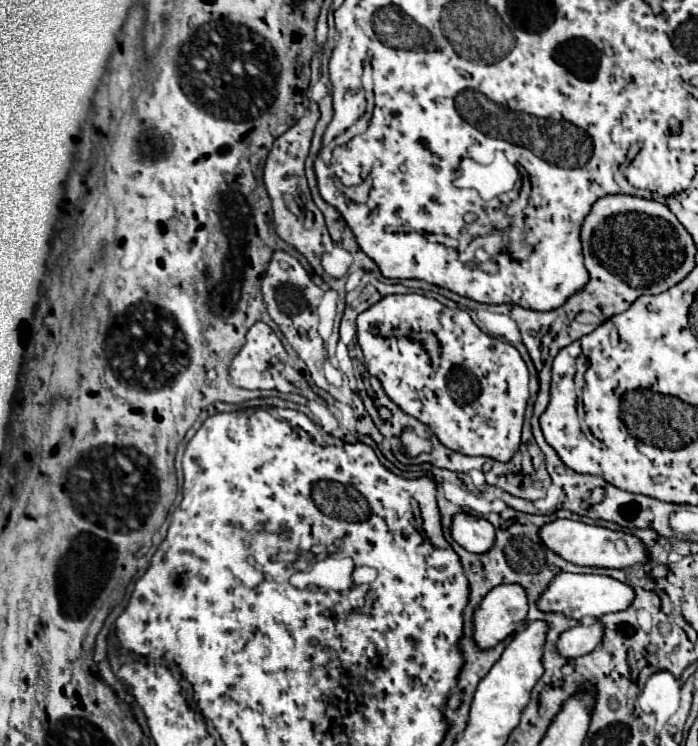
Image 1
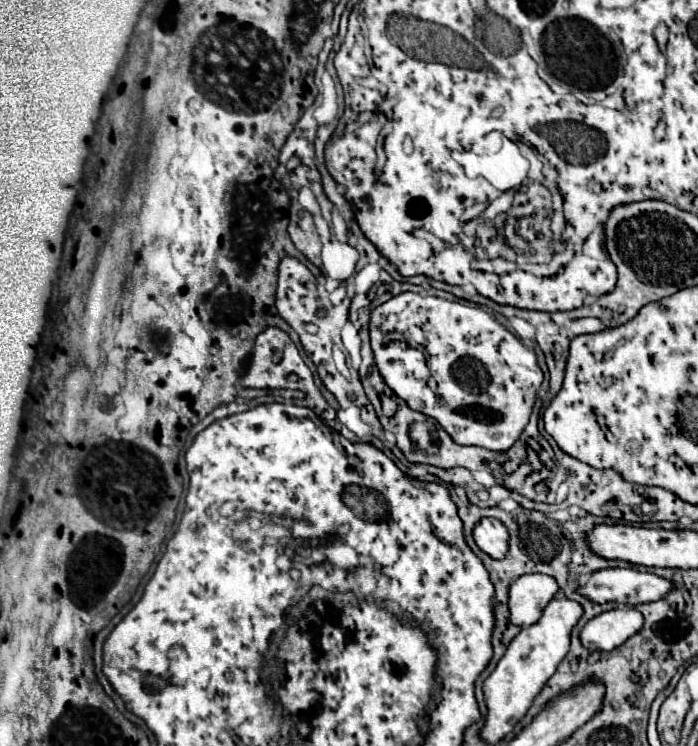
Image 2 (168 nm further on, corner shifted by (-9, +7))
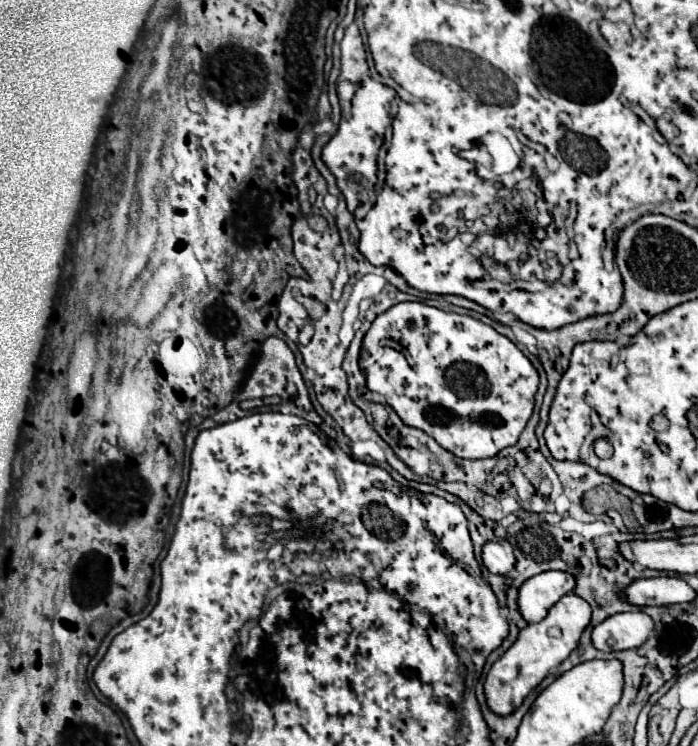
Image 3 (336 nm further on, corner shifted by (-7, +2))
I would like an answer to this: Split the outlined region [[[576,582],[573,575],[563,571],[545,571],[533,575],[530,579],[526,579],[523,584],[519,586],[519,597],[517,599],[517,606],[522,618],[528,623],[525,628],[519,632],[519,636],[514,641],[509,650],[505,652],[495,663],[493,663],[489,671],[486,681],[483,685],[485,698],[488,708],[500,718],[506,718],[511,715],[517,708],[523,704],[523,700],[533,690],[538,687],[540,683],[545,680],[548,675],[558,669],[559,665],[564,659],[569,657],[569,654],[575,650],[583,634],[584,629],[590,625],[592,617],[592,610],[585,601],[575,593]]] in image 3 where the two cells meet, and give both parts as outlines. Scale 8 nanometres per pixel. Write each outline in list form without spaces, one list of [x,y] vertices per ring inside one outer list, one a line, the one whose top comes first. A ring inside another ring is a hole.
[[[545,571],[526,579],[519,586],[517,606],[528,623],[539,623],[561,597],[574,592],[575,578],[563,571]]]
[[[569,592],[550,607],[547,616],[539,623],[525,626],[509,650],[493,663],[487,675],[483,690],[488,708],[500,718],[517,710],[523,700],[575,650],[581,634],[590,625],[591,617],[589,603]]]

